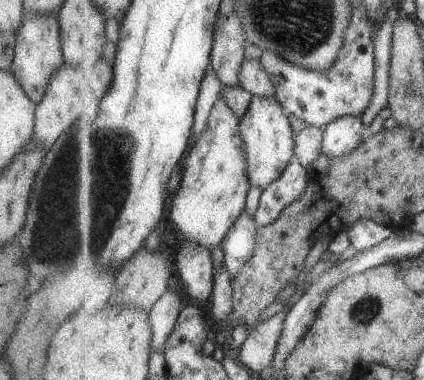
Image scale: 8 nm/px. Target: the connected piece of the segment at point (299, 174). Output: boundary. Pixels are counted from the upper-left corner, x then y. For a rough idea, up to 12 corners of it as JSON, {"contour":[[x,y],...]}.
{"contour":[[298,161],[261,196],[259,227],[304,195],[310,171]]}

